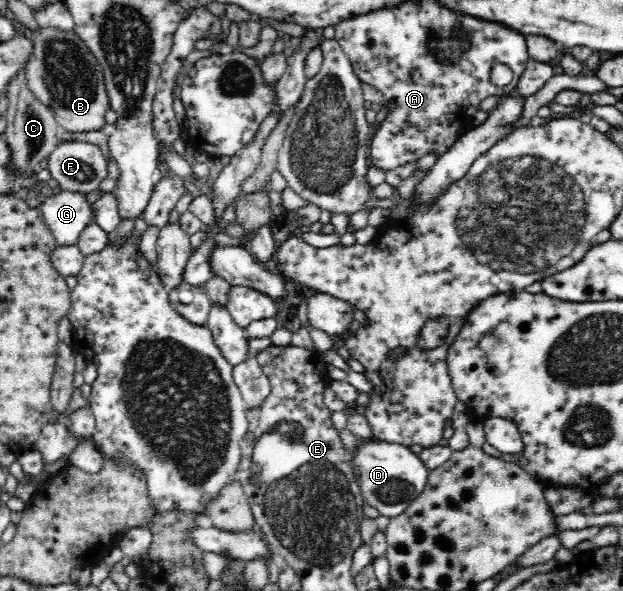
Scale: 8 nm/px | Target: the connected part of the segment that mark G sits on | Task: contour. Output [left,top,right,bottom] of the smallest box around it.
[37,191,94,248]

